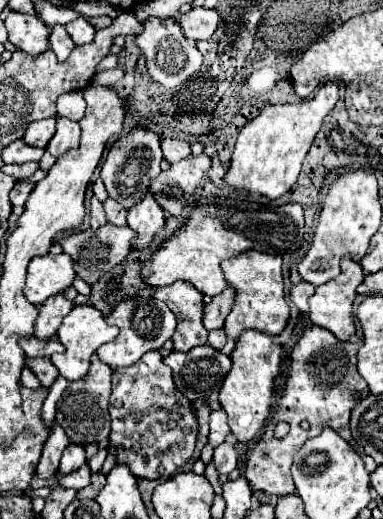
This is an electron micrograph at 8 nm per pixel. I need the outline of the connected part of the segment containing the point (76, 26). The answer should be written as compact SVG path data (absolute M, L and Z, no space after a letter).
M79 17L79 19L71 21L71 23L67 23L65 27L67 27L67 33L71 35L75 45L91 43L93 37L95 37L95 29L93 29L93 25L85 17Z

